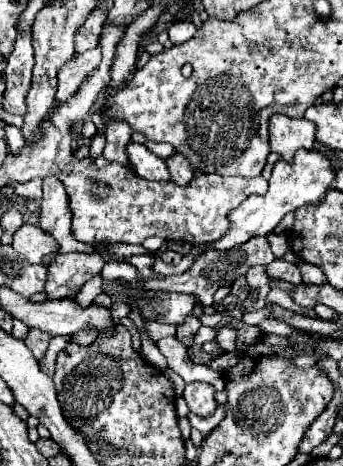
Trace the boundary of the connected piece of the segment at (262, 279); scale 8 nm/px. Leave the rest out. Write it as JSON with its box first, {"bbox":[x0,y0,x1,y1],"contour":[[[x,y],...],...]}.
{"bbox":[245,267,269,291],"contour":[[[251,267],[245,277],[247,277],[247,283],[249,283],[251,291],[259,291],[259,285],[269,283],[269,277],[265,275],[265,267]]]}

